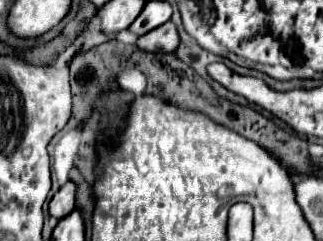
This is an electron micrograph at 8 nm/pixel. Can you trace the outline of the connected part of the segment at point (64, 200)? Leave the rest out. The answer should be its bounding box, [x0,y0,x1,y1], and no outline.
[49,180,77,220]

